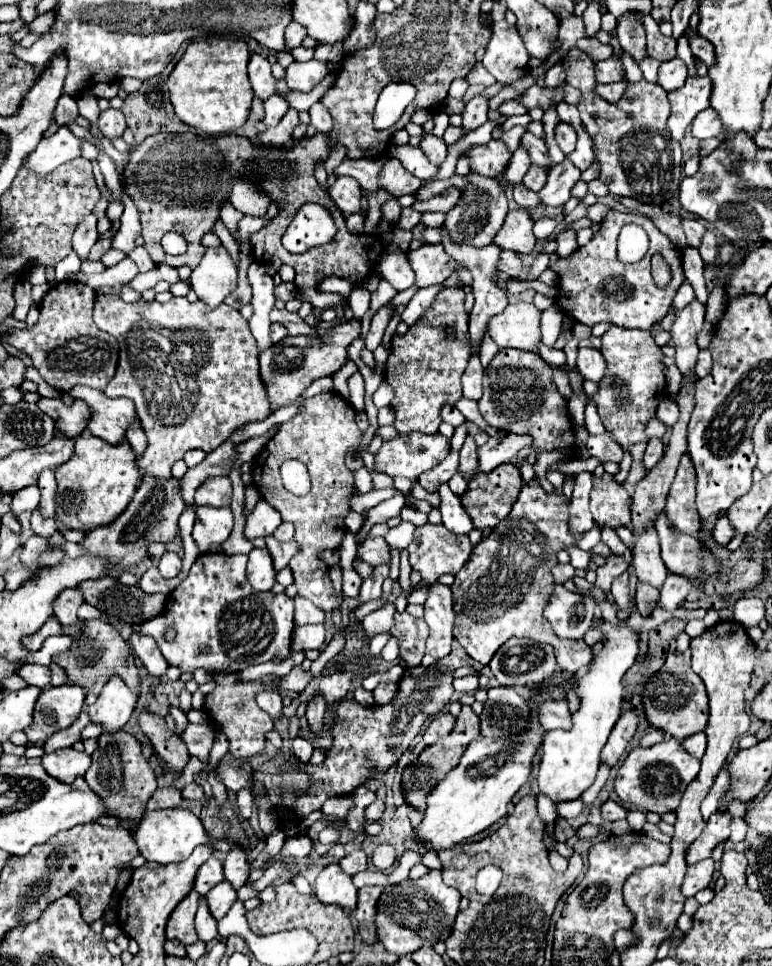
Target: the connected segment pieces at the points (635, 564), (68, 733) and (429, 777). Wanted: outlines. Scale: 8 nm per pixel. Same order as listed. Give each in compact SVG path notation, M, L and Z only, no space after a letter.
M646 531L640 535L640 539L632 545L632 569L638 577L638 581L648 583L656 589L662 587L664 579L668 577L668 571L664 571L664 563L660 559L660 545L656 539L656 531Z
M86 711L80 713L80 717L76 719L76 723L72 723L72 727L58 731L56 735L52 735L50 739L46 739L44 743L44 751L54 751L54 749L64 749L64 747L72 747L78 739L82 729L90 723L90 715Z
M464 705L462 711L460 711L460 715L458 715L458 721L456 721L456 727L452 729L452 733L446 735L444 739L440 739L438 743L426 747L426 749L418 755L416 763L412 763L412 765L408 765L408 767L404 769L404 773L402 773L402 795L404 795L404 799L408 801L410 807L414 807L416 811L424 813L428 793L446 777L448 771L452 771L452 769L460 763L460 757L464 755L468 743L470 743L472 739L476 739L478 735L480 735L480 721L478 721L478 717L474 715L472 707L470 707L470 705Z

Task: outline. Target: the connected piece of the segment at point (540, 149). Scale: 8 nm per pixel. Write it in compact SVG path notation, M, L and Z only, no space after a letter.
M526 131L522 137L522 145L530 151L530 157L538 167L550 171L550 153L548 153L548 147L542 139L538 139L530 131Z

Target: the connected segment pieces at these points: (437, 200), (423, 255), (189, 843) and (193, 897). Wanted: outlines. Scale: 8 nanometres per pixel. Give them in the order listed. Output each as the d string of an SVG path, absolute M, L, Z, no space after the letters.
M450 187L450 189L446 189L442 195L430 199L430 201L418 201L418 203L414 203L412 207L414 207L416 211L420 211L420 213L424 213L424 211L442 211L442 213L446 213L446 211L450 211L452 207L456 207L458 201L460 201L460 189Z
M424 243L420 249L412 251L412 255L408 255L408 261L416 273L418 287L438 285L456 269L456 261L448 257L442 243L438 243L438 245Z
M162 809L162 811L147 811L135 831L134 840L137 841L138 851L146 861L156 861L156 863L178 863L188 859L192 849L200 843L212 843L214 848L228 853L234 843L226 839L208 839L200 819L188 811L188 809Z
M190 891L180 901L180 905L172 911L172 915L168 919L168 925L166 925L166 937L168 939L178 939L184 945L198 941L194 923L192 923L194 915L196 915L196 907L198 907L198 893Z

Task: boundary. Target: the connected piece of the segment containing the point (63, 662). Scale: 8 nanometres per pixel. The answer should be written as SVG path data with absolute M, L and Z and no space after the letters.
M98 619L86 621L86 627L80 629L74 635L74 643L72 643L70 651L66 651L62 655L56 655L54 661L62 669L66 669L68 679L72 683L90 689L94 695L100 695L100 691L102 691L102 687L104 687L104 683L108 681L110 675L120 675L128 683L128 687L132 687L132 689L138 691L140 679L138 679L138 671L136 671L130 647L120 637L120 633L112 625L108 625L104 621L98 621Z

